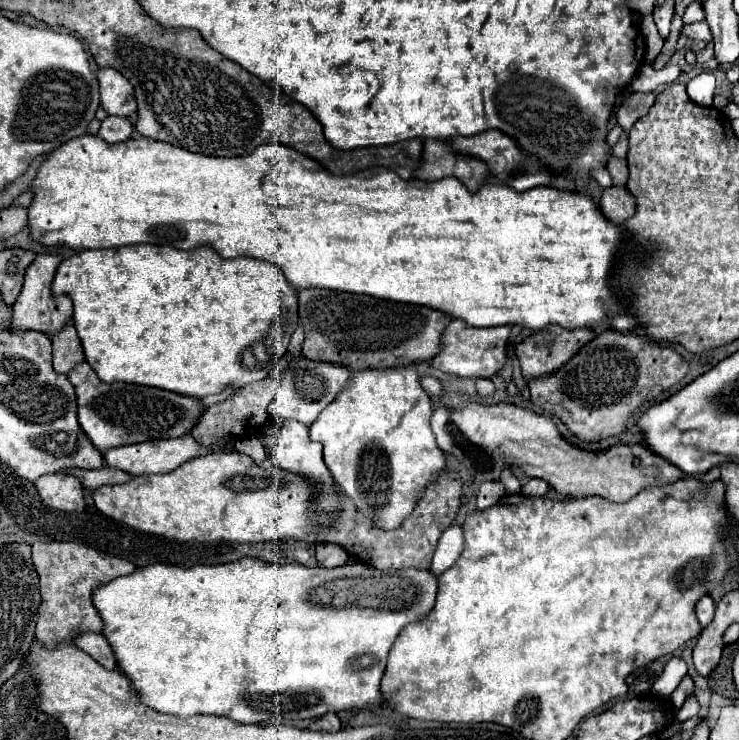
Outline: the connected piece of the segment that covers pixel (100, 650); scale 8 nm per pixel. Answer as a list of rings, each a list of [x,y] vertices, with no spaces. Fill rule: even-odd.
[[[84,631],[84,633],[76,633],[72,639],[74,639],[74,643],[76,643],[82,651],[86,651],[88,655],[92,655],[92,657],[94,657],[100,665],[104,665],[106,669],[110,669],[110,671],[118,669],[118,667],[116,667],[114,653],[110,651],[110,645],[108,645],[108,641],[106,641],[102,635],[96,635],[96,633],[92,633],[92,631]]]

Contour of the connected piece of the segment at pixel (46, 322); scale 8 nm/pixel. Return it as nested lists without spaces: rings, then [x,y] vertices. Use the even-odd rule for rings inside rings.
[[[38,255],[34,259],[34,263],[28,267],[22,293],[18,295],[18,299],[12,307],[12,325],[16,329],[24,329],[24,331],[34,329],[34,331],[40,331],[52,339],[64,325],[68,325],[72,321],[72,299],[70,297],[54,299],[52,291],[50,291],[52,279],[56,275],[60,261],[62,259],[58,255]]]

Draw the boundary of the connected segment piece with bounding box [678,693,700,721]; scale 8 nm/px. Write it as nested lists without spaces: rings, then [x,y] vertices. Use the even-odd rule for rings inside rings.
[[[690,693],[690,695],[688,695],[688,701],[684,703],[684,707],[678,711],[678,719],[680,719],[680,721],[686,721],[686,719],[690,719],[690,717],[698,715],[698,711],[700,711],[698,699],[696,699],[696,695],[694,695],[694,693]]]

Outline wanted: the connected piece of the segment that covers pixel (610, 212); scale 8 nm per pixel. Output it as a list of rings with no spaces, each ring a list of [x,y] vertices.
[[[608,187],[600,197],[602,215],[614,225],[622,225],[636,211],[636,201],[626,187]]]

